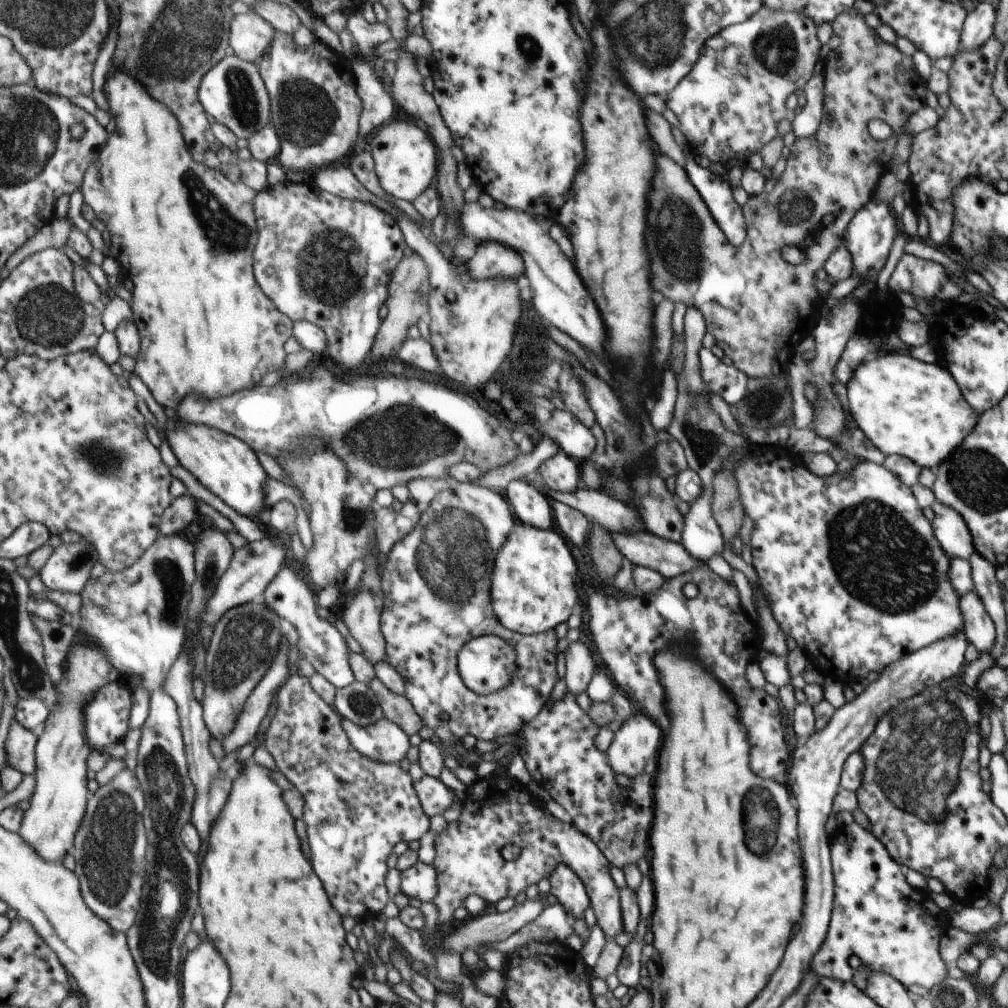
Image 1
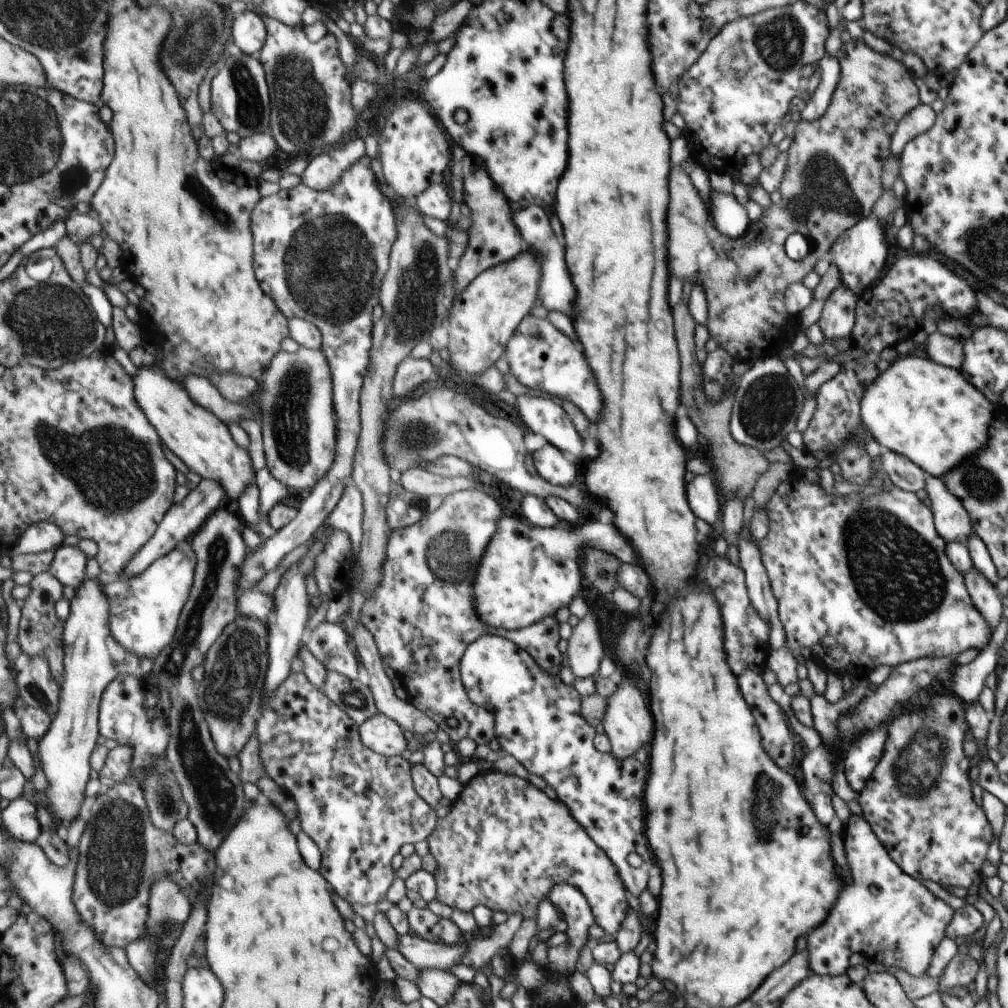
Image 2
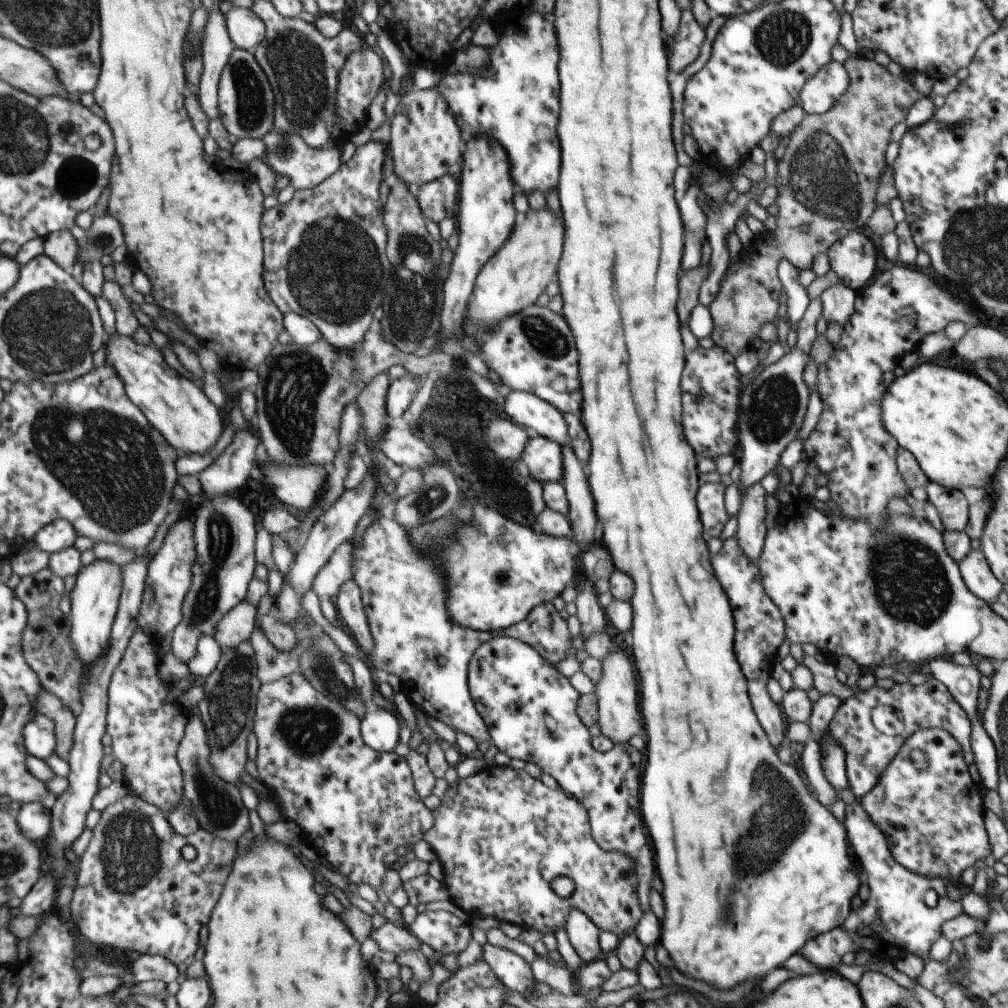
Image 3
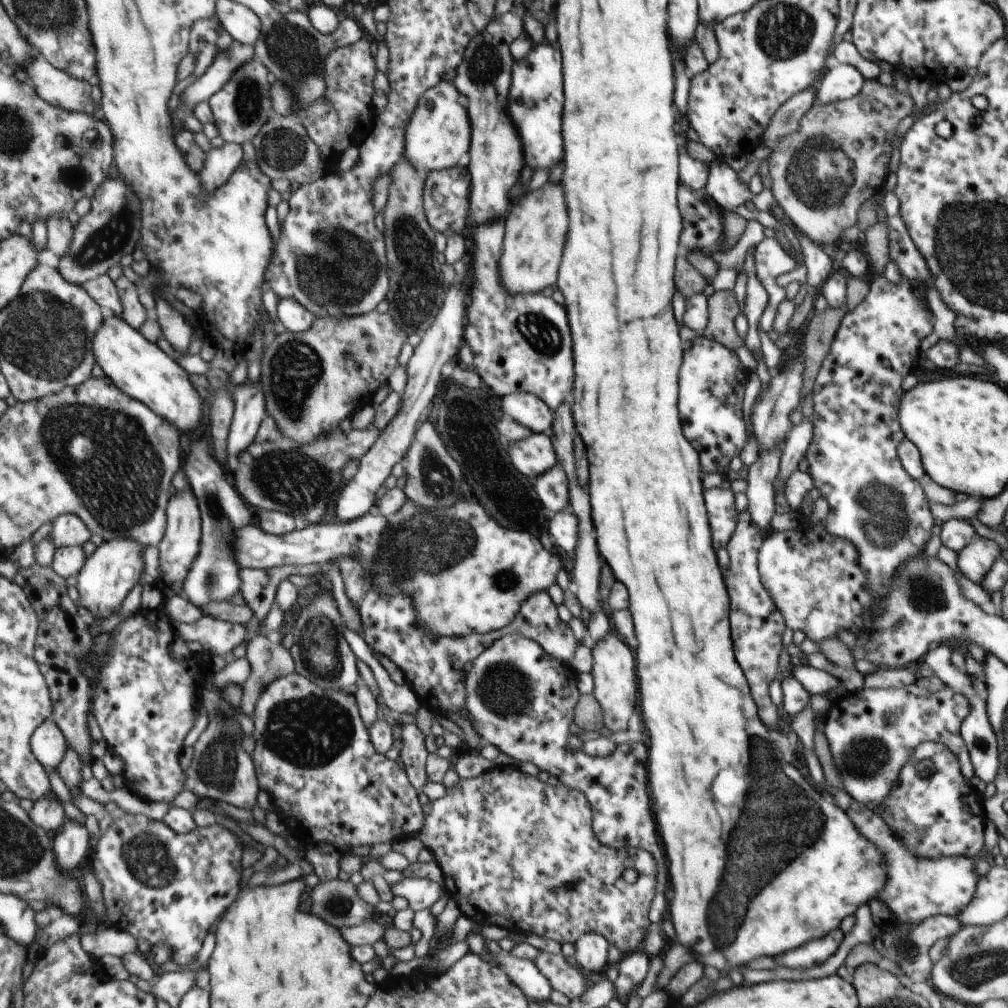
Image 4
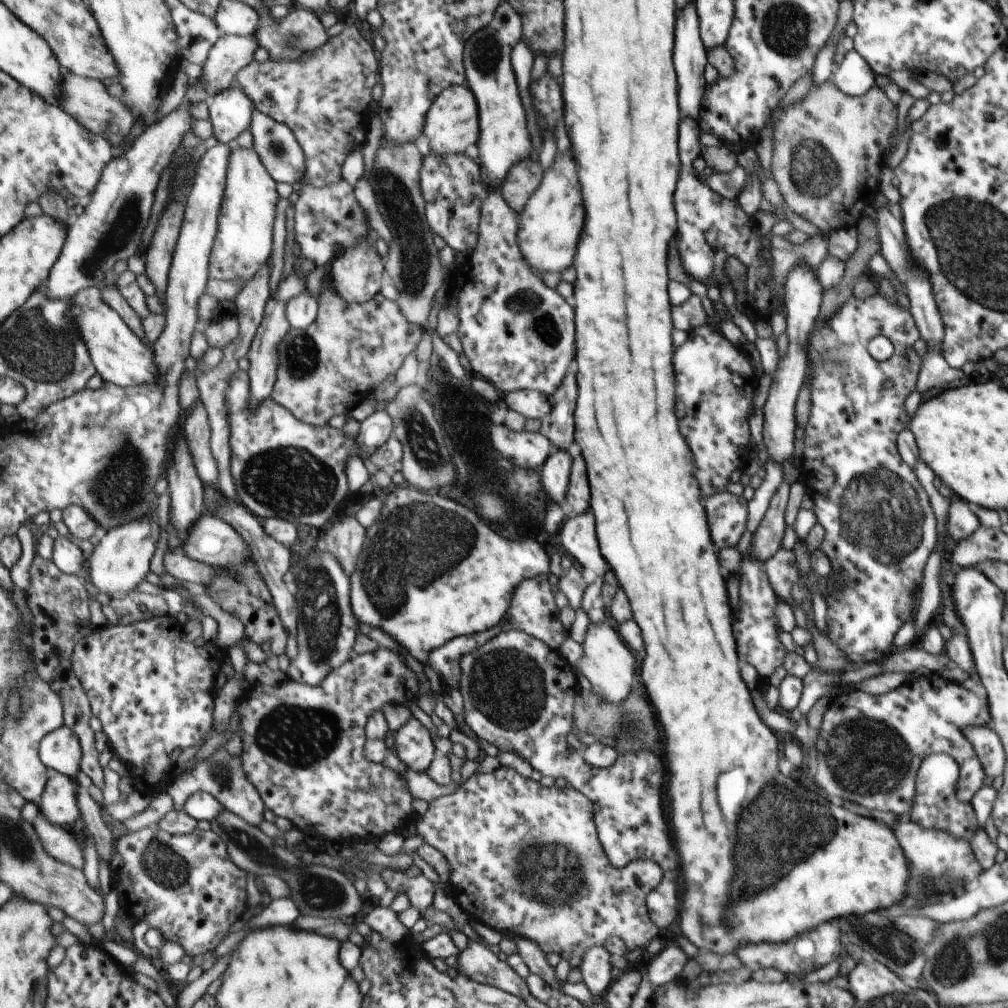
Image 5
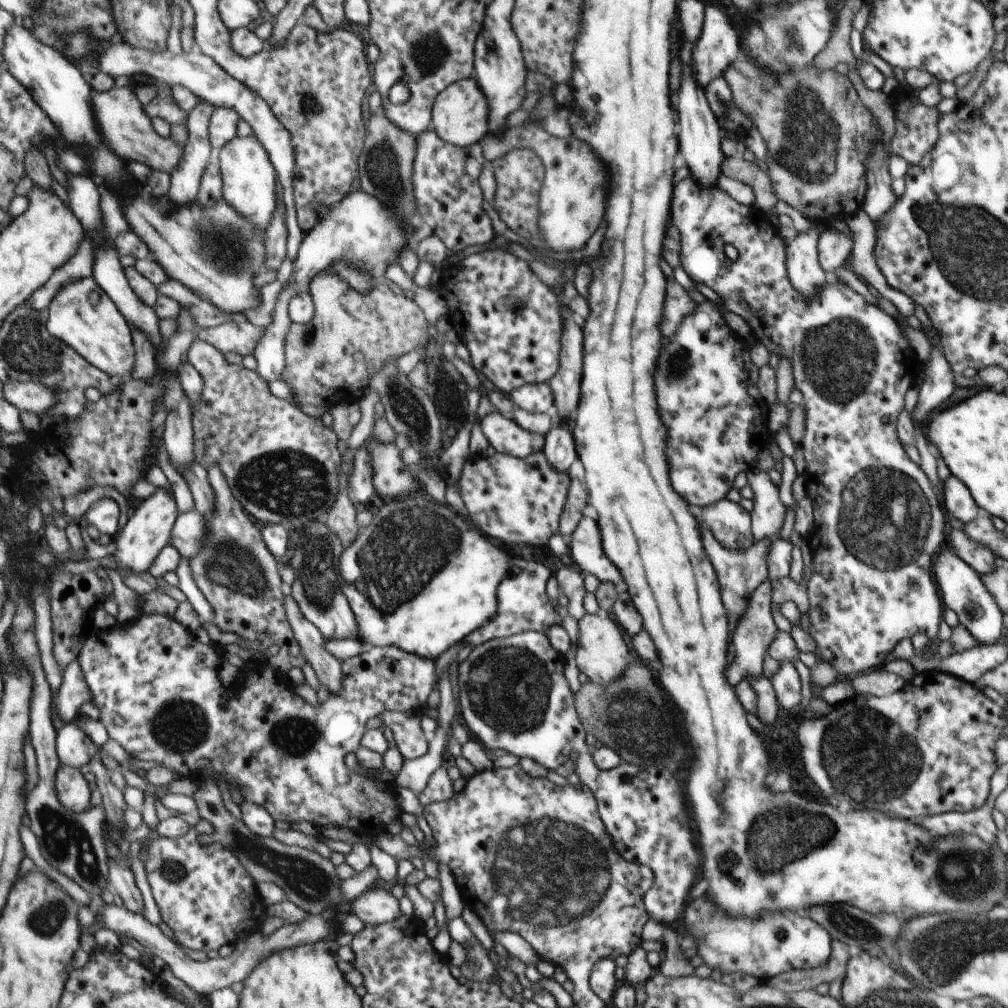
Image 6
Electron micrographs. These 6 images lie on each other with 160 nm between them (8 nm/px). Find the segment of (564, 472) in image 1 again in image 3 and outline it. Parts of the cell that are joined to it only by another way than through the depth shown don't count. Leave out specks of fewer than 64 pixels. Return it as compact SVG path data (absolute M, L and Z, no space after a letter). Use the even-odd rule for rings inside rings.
M535 436L527 442L521 462L527 466L531 478L547 482L559 482L563 476L562 451L555 442Z

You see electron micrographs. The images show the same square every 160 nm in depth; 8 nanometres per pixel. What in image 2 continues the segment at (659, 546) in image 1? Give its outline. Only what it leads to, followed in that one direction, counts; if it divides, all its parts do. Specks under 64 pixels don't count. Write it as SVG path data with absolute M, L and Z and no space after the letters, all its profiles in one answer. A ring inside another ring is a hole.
M503 516L498 528L483 553L475 570L475 611L485 626L499 630L518 630L533 626L535 622L555 616L561 607L566 607L576 596L581 584L577 568L577 550L583 544L611 554L621 562L635 562L635 554L629 544L617 534L611 524L598 521L583 522L577 528L540 528L530 526L522 519Z

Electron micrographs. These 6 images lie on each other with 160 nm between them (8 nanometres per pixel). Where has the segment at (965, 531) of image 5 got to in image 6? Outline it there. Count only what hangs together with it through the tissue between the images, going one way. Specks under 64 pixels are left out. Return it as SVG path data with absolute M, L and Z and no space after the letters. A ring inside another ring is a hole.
M950 474L942 481L942 497L945 515L959 522L973 521L981 513L968 486L956 476Z

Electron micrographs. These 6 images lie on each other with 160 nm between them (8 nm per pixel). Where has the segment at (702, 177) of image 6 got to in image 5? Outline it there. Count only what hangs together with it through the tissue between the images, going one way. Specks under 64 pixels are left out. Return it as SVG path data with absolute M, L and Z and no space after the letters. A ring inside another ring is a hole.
M687 4L679 12L679 26L675 26L675 70L679 70L679 110L683 110L683 116L689 116L693 121L700 118L702 97L707 86L704 70L708 64L707 51L702 46L697 20L695 6Z

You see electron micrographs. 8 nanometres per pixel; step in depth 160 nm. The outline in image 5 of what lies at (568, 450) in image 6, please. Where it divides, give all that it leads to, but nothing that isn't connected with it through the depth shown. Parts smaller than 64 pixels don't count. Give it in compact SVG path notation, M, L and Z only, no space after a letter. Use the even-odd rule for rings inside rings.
M552 448L540 467L540 483L544 486L551 502L557 505L564 500L565 489L571 468L569 452Z

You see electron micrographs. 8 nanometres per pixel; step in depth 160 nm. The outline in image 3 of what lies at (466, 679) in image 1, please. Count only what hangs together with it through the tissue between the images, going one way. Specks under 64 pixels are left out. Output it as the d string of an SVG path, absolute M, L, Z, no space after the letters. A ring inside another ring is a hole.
M499 635L477 646L467 662L467 686L474 709L486 724L490 735L490 744L510 759L519 759L532 763L541 772L549 775L565 794L573 796L587 812L590 836L607 852L625 854L634 866L635 896L639 908L649 912L649 884L655 874L653 866L653 850L649 846L642 814L639 814L639 782L641 777L641 754L627 743L615 744L611 750L603 753L595 751L589 744L587 728L578 718L577 704L580 695L573 689L567 678L557 672L556 666L547 662L521 640Z

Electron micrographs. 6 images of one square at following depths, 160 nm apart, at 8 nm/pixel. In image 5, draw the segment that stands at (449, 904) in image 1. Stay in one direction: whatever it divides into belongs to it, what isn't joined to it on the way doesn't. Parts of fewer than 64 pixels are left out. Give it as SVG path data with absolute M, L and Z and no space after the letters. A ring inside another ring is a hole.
M499 766L493 772L473 773L460 784L453 794L440 796L428 802L423 817L416 823L416 834L423 836L425 843L430 844L443 854L449 867L448 896L465 912L467 918L475 919L497 930L503 936L523 937L534 942L547 952L556 952L559 958L566 960L570 968L578 968L584 953L592 947L604 947L608 952L617 956L625 956L627 952L643 946L658 935L658 927L650 920L646 908L646 896L662 881L662 868L651 860L631 860L623 867L613 867L609 864L605 851L600 845L595 832L593 820L593 805L581 791L575 787L557 788L543 787L539 781L524 778L513 768Z

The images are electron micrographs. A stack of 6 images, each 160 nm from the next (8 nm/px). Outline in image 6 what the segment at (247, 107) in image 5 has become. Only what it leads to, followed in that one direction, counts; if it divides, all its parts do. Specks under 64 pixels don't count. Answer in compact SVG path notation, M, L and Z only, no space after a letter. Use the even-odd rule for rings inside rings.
M227 106L215 108L210 119L211 145L223 148L233 142L238 136L239 122L241 122L239 112Z

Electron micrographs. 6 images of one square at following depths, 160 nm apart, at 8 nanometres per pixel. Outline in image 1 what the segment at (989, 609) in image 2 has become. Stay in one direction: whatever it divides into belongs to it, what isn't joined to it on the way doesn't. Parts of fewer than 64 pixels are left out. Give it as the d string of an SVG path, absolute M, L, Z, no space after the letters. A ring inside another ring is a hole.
M968 590L959 600L963 610L964 628L962 633L967 642L973 644L977 652L987 652L993 646L995 629L977 593Z

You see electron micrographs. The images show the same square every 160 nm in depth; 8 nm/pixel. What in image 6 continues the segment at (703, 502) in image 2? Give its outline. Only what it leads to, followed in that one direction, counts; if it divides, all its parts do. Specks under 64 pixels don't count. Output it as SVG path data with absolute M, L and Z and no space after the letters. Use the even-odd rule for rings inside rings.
M726 498L707 505L701 510L699 522L707 528L717 542L726 549L748 548L753 542L749 528L749 514L739 504L733 504Z

